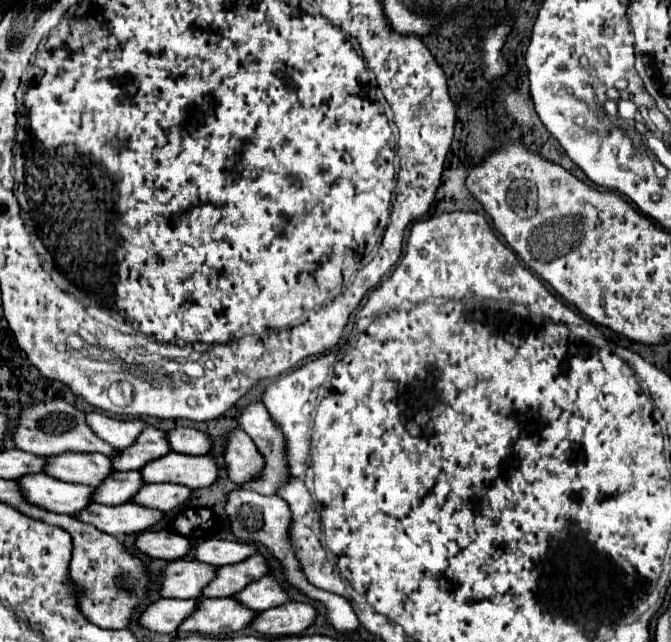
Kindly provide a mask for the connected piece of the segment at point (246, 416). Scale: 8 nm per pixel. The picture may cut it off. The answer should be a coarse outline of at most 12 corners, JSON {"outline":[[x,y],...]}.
{"outline":[[260,402],[238,422],[264,458],[242,488],[276,494],[288,480],[284,436]]}

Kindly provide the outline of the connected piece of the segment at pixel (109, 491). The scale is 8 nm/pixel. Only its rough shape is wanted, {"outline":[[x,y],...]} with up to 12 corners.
{"outline":[[116,472],[92,500],[124,504],[144,486],[140,472]]}

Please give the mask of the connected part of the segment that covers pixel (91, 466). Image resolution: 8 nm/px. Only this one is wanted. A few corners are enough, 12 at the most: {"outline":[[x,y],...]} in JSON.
{"outline":[[58,454],[52,478],[98,486],[110,472],[104,454]]}

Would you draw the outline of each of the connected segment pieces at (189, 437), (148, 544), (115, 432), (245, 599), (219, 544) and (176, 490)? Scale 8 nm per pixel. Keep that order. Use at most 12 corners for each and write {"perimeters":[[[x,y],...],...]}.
{"perimeters":[[[174,428],[166,438],[174,452],[202,456],[212,446],[196,428]],[[170,530],[140,532],[138,552],[162,560],[184,558],[188,538]],[[88,412],[92,432],[118,450],[134,444],[142,420]],[[270,576],[250,582],[232,598],[256,612],[290,600]],[[202,540],[190,556],[204,564],[236,564],[256,552],[236,540]],[[146,484],[132,502],[168,512],[186,502],[186,486]]]}

